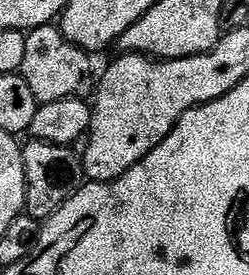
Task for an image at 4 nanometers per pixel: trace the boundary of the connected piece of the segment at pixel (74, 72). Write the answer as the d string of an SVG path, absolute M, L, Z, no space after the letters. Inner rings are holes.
M49 23L40 28L32 28L27 33L25 62L21 62L18 75L29 82L29 90L33 90L33 98L37 98L39 104L61 102L74 96L83 98L93 88L91 60L92 57L84 48L78 48L69 42L69 38L65 38L62 27Z

